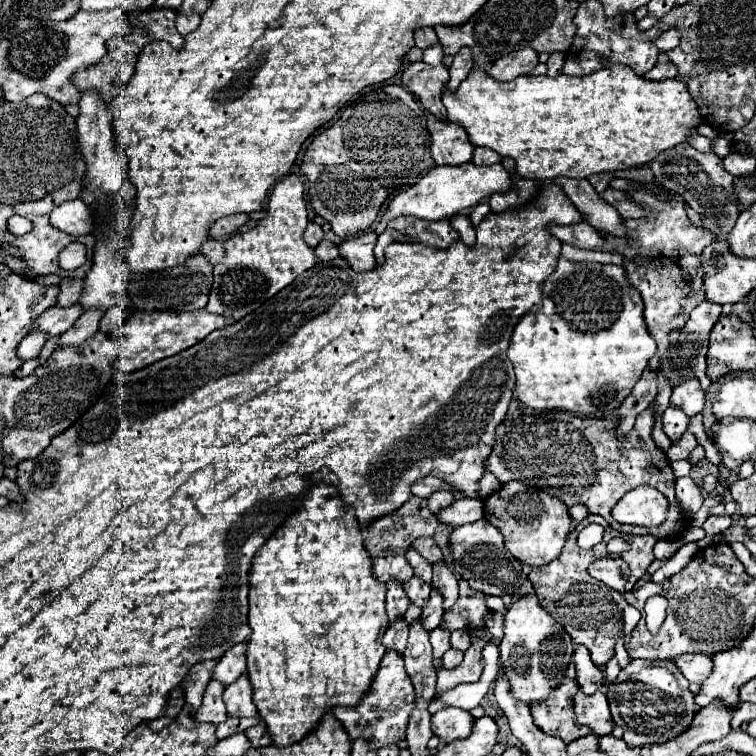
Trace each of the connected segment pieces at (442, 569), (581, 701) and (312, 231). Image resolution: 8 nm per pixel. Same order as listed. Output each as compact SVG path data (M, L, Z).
M437 561L433 563L433 581L431 581L433 587L437 587L443 597L445 597L445 609L449 609L457 595L459 595L459 589L457 589L457 577L453 575L453 571L447 567L445 561Z
M577 691L573 701L575 701L577 723L591 727L591 731L597 735L609 735L611 733L615 723L613 723L611 713L609 713L607 697L601 691L597 691L593 695L585 695L583 691Z
M309 223L309 227L307 227L307 231L305 231L305 243L309 245L309 247L315 247L319 241L323 239L323 229L317 225L317 223Z

